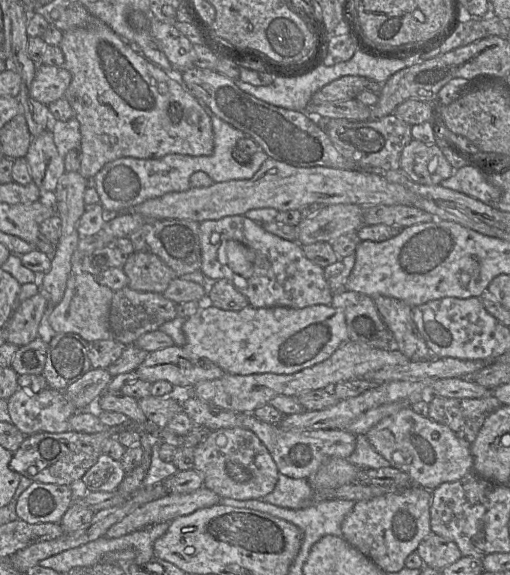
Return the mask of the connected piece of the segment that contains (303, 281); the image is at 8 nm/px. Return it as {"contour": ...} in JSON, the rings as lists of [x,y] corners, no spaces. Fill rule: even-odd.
{"contour":[[[228,216],[219,220],[206,220],[199,223],[199,241],[201,249],[200,271],[206,278],[226,279],[248,299],[255,308],[277,306],[305,308],[313,305],[330,305],[332,293],[321,267],[307,259],[302,246],[273,235],[264,230],[261,224],[245,217]],[[212,233],[218,233],[220,241],[211,244]],[[237,240],[254,254],[253,274],[250,278],[235,274],[227,265],[224,242]]]}

